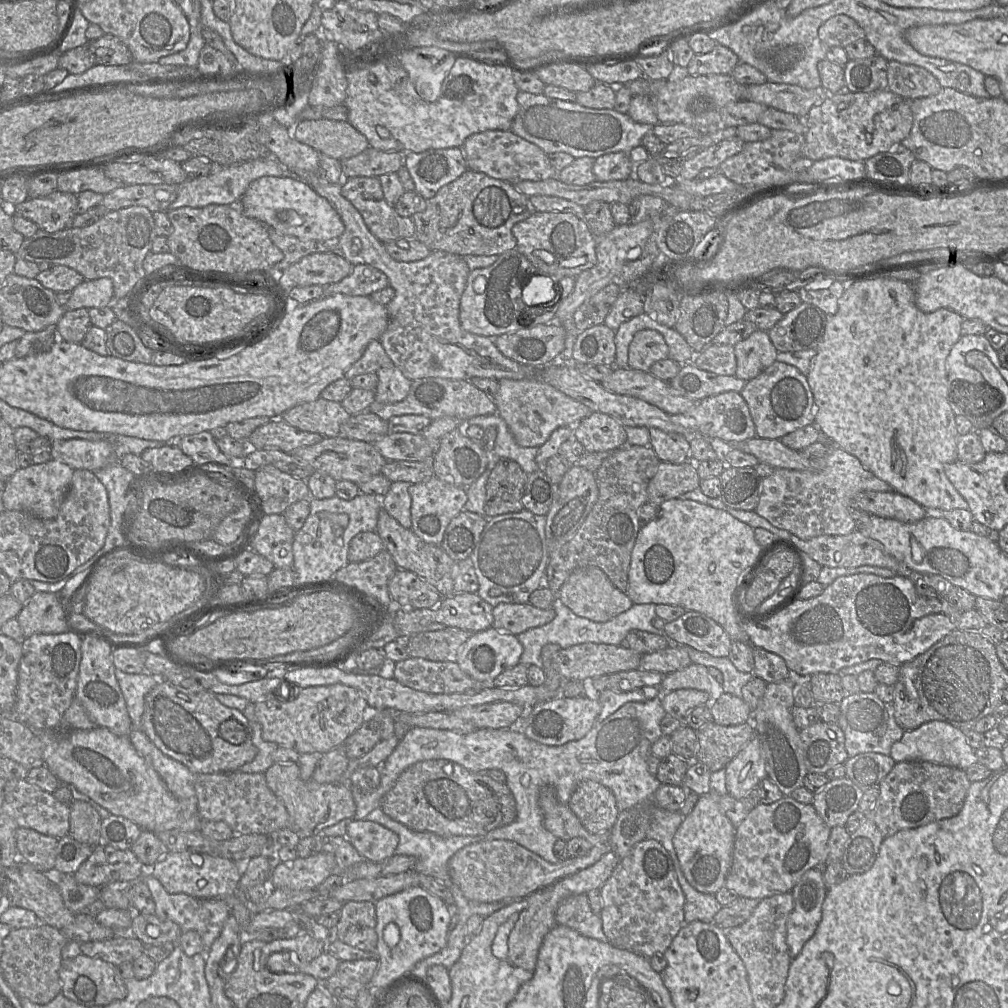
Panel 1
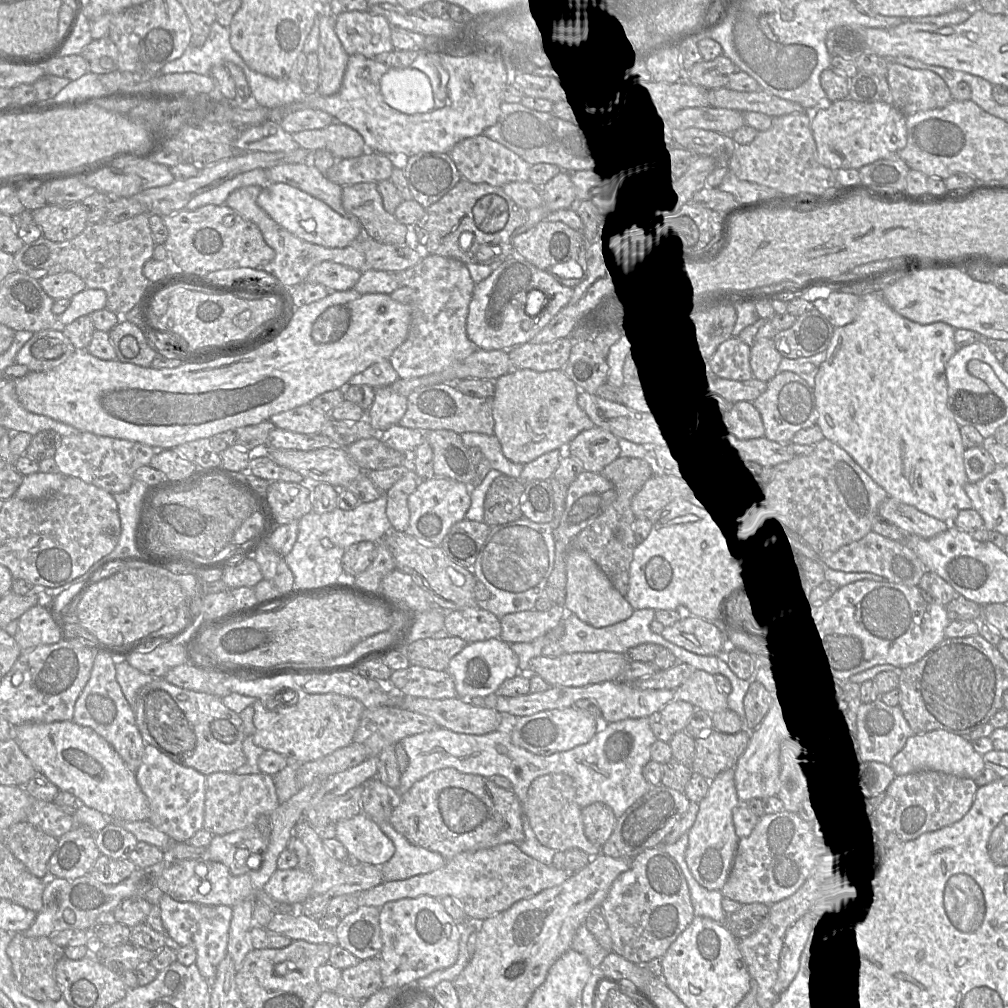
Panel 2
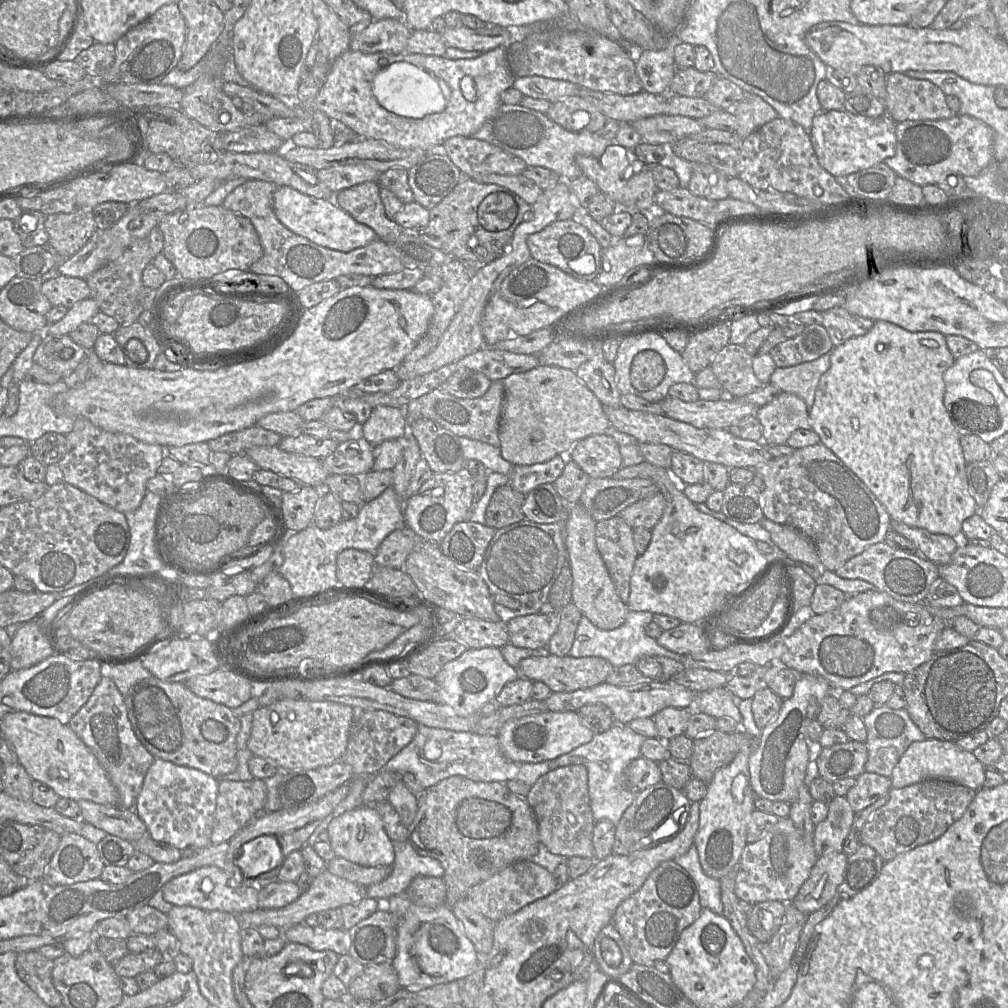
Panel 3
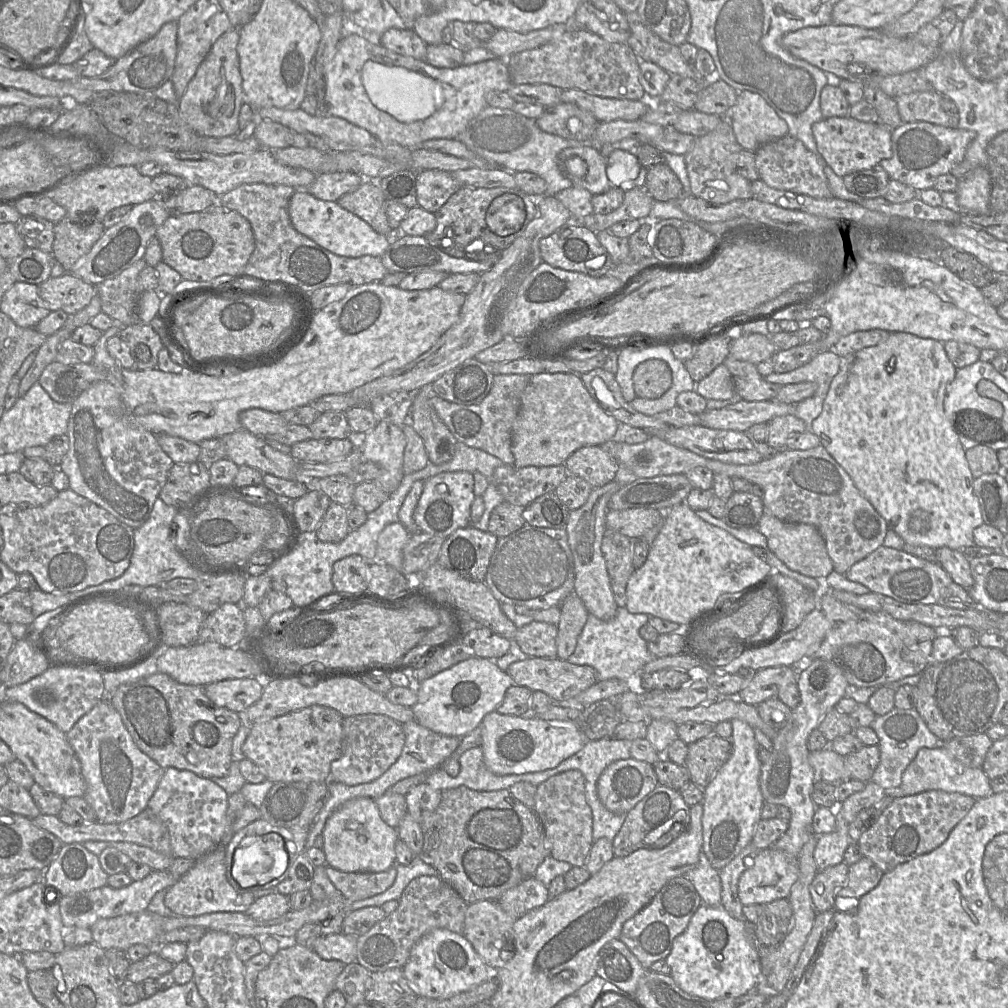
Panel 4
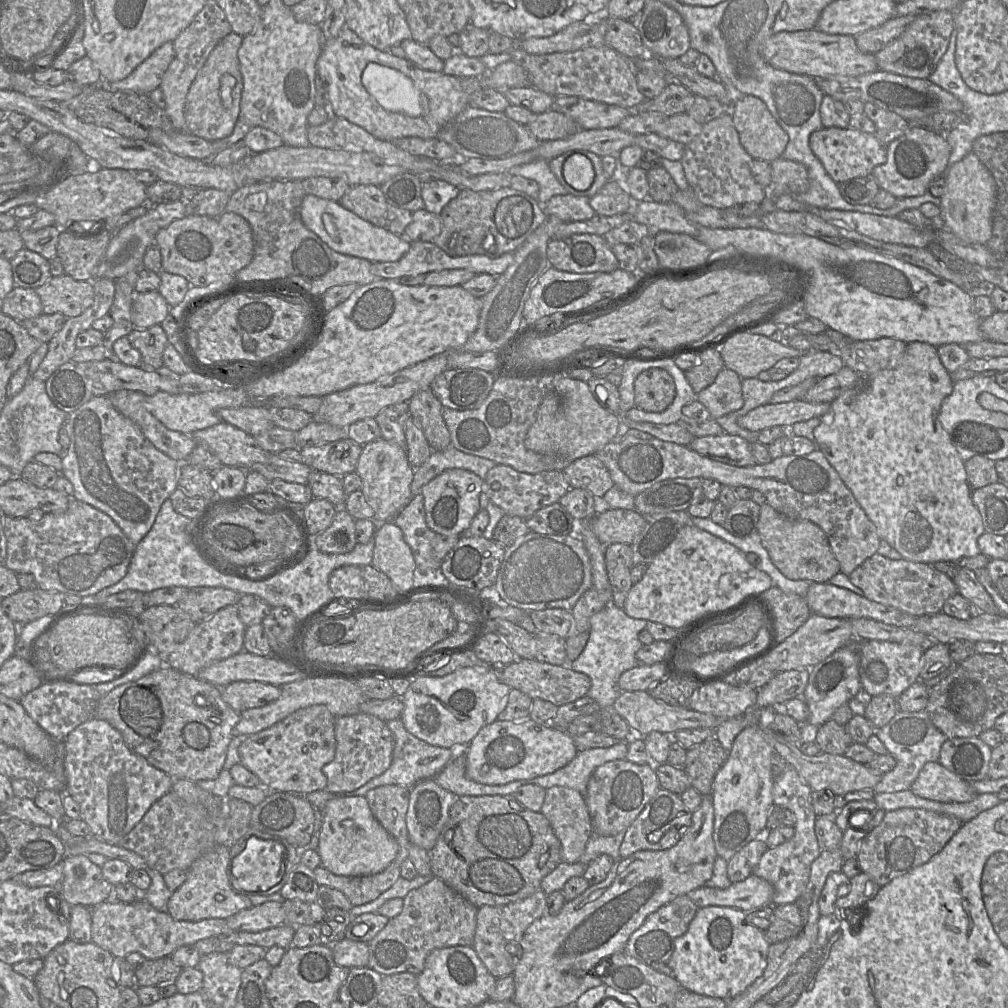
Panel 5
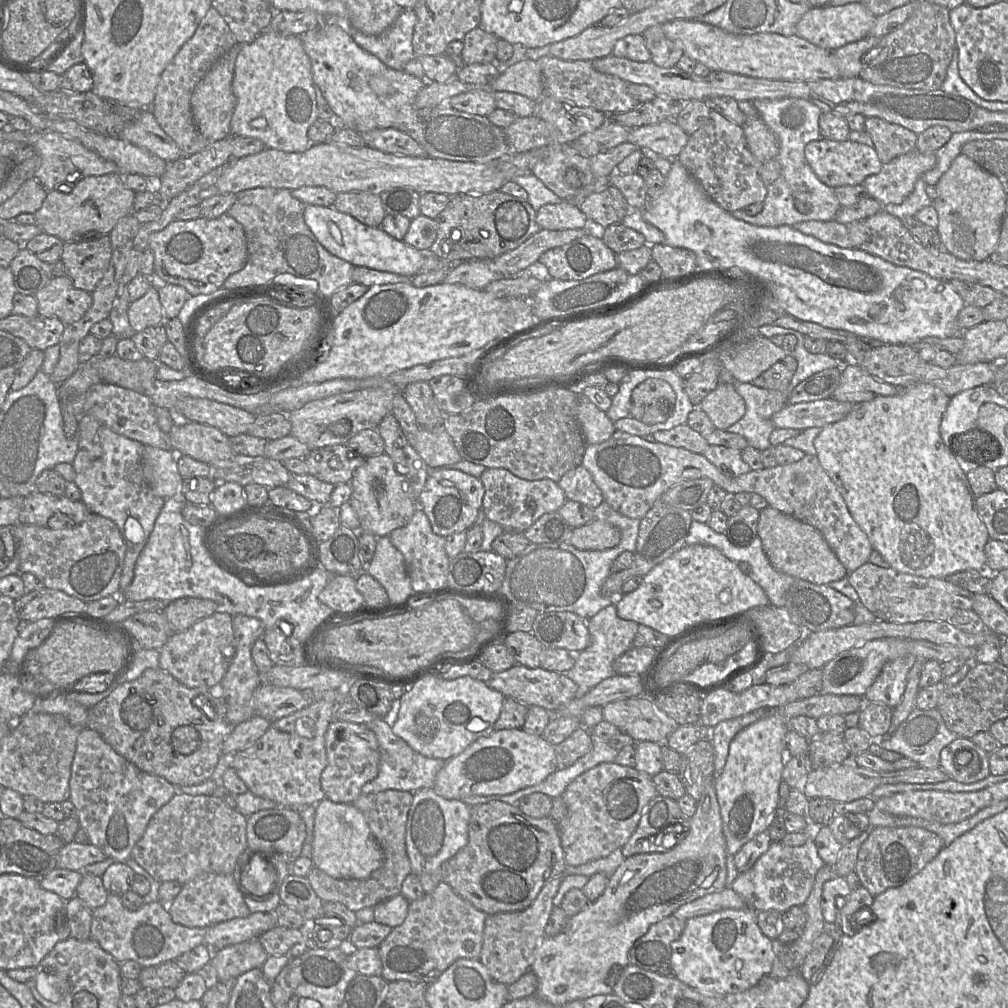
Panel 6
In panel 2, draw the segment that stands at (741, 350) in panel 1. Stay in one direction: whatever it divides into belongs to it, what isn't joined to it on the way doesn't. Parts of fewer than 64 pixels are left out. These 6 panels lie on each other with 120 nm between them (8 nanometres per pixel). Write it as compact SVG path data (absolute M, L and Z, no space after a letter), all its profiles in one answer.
M772 339L758 340L750 348L749 354L749 364L753 378L767 383L777 374L782 358Z

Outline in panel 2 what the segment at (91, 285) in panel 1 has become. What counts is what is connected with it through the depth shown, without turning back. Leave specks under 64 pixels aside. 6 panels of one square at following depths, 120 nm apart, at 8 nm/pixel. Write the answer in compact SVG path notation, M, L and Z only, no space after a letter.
M86 288L71 298L69 307L61 315L56 315L58 324L66 326L81 316L104 309L106 303L107 294L103 289Z

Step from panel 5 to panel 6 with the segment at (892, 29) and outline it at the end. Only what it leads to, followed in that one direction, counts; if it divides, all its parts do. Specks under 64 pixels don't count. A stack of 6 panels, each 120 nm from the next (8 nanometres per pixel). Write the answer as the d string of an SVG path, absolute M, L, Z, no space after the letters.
M868 35L833 51L834 64L839 72L838 79L858 77L862 70L862 56L877 43L878 37Z

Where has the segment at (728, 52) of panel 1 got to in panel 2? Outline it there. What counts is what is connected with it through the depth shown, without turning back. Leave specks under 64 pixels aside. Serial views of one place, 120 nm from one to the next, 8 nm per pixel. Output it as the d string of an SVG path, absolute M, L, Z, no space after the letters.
M721 54L711 61L701 60L687 72L683 72L683 80L707 90L726 87L730 76L737 71L736 65Z

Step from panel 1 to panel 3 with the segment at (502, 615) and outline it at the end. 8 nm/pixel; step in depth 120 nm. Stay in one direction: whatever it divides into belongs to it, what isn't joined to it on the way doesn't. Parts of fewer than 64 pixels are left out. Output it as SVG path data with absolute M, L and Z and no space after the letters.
M558 611L512 618L506 624L509 643L518 648L544 650L558 625Z

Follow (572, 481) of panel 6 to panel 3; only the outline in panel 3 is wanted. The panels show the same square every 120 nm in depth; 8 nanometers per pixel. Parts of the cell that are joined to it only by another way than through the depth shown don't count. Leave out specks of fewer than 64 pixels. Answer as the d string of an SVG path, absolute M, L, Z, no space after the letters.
M608 433L583 438L566 456L591 479L613 477L622 466L620 447Z

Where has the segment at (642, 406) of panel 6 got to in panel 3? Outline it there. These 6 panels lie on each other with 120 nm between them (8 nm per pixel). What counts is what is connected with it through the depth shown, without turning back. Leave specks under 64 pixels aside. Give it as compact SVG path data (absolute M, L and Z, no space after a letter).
M654 350L640 351L630 369L631 384L637 392L651 391L664 379L666 365L662 356Z

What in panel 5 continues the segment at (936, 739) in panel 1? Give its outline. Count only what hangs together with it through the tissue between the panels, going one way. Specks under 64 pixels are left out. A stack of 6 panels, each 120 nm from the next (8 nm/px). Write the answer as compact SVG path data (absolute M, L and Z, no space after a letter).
M940 762L926 763L910 790L918 797L945 803L970 802L978 795L969 782L946 769Z

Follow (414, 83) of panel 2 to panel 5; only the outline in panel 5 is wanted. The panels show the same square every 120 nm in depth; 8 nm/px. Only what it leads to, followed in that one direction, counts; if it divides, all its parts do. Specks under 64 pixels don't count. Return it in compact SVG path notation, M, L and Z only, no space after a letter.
M369 63L362 73L362 83L387 111L411 117L418 117L423 112L418 88L409 77L398 70Z

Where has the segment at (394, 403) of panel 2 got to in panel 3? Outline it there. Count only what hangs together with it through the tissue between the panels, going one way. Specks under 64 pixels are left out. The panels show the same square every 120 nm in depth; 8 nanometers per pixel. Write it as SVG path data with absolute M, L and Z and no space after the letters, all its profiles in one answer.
M379 405L372 409L369 419L362 425L363 437L374 446L407 433L405 409L398 407Z

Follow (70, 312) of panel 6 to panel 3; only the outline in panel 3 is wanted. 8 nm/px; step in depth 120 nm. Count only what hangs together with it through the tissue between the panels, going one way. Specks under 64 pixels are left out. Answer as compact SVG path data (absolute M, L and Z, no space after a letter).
M65 275L42 281L41 292L52 306L62 305L68 309L90 297L86 279Z

